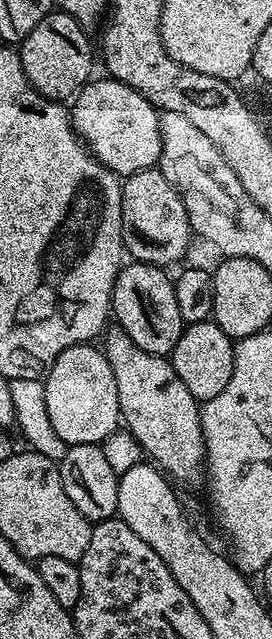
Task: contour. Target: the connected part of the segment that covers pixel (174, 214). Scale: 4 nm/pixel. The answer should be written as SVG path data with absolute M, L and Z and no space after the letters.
M156 167L148 168L142 172L128 177L123 184L123 244L134 261L142 264L156 264L158 266L170 266L176 260L185 256L185 247L189 244L191 229L185 204L181 200L176 188L172 188L167 178Z

